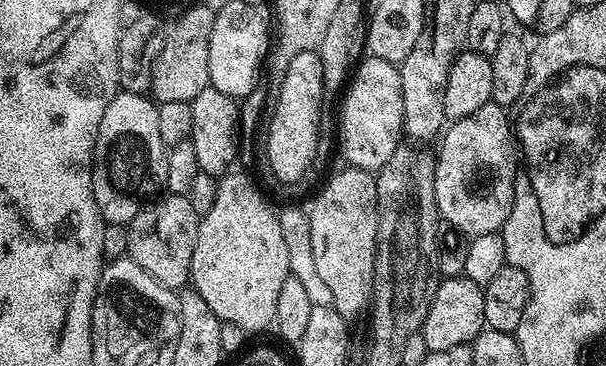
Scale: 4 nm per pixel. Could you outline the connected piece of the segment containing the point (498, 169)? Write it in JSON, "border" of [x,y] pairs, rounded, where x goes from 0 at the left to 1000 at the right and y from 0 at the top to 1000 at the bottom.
{"border":[[[823,284],[792,290],[769,322],[739,336],[723,385],[718,432],[721,574],[726,593],[766,648],[823,634],[832,607],[845,598],[850,467],[855,459],[858,467],[860,448],[853,434],[847,328],[837,311],[838,298]]]}

